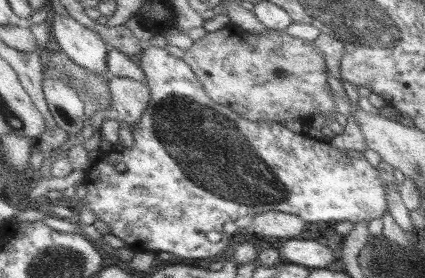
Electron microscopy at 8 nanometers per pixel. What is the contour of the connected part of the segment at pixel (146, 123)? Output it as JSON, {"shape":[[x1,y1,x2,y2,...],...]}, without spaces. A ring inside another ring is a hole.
{"shape":[[148,44,143,47,139,55,139,68,145,73,147,81,145,82,150,91,150,102,144,110,144,114,138,123,132,125,133,145,124,147,122,152,113,152,111,156,97,161,94,166,85,170,85,178,81,181,86,187,86,197,78,201,73,199,73,207,70,208,74,215,79,215,81,207,88,207,98,221,108,225,110,235,121,239,127,247,132,249,136,254,138,252,150,251,159,253,172,253,177,259,208,259,208,257,223,255,227,250,230,236,224,232,224,223,236,221,244,215,256,215,265,211,281,211,291,213,301,217,306,223,320,223,320,221,351,221,356,224,360,221,372,221,373,219,382,217,387,209,386,188,382,183,382,178,368,160,364,157,363,152,348,152,336,149,328,143,328,140,310,138,307,133,298,133,286,128,280,123,268,123,266,121,248,121,246,118,234,113,224,105,210,100,206,96,206,91,202,88,202,84,195,76,193,69,178,56,172,55,164,48,154,47],[114,161,122,161,126,165,127,170,118,172]]}

